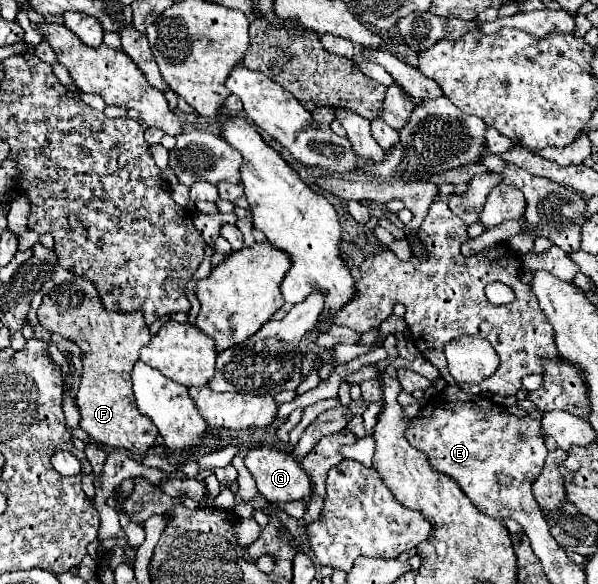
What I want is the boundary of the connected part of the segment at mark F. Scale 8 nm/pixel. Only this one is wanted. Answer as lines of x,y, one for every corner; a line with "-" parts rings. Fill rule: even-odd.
75,277
67,283
55,285
49,295
43,297
37,309
39,323
57,333
81,349
81,383
75,393
81,411
81,429
91,435
91,439
105,447
127,449
133,455
143,455
155,445
157,429
143,417
135,405
131,389
131,369
139,361
139,351
149,343
151,335
143,321
143,313
111,313
103,309
101,297
97,295
91,281
-
101,325
101,329
99,329

